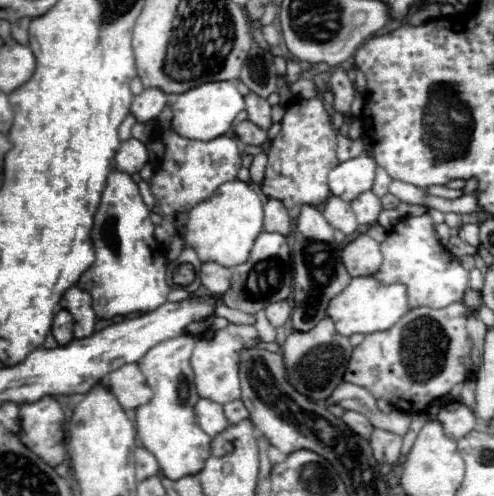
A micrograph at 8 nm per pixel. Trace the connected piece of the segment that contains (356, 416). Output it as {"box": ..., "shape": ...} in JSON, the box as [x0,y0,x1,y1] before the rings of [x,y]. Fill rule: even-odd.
{"box":[343,410,373,438],"shape":[[[347,410],[343,416],[343,422],[353,430],[353,432],[357,432],[359,436],[363,436],[363,438],[369,438],[371,436],[371,432],[373,432],[373,426],[371,426],[371,422],[363,416],[363,414],[359,414],[359,412],[351,412],[351,410]]]}

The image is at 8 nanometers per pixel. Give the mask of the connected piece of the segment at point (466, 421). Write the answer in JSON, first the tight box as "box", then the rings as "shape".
{"box":[437,402,477,440],"shape":[[[453,402],[441,408],[441,412],[437,414],[437,420],[443,424],[443,428],[447,428],[447,436],[451,436],[453,440],[467,436],[477,426],[473,410],[463,402]]]}

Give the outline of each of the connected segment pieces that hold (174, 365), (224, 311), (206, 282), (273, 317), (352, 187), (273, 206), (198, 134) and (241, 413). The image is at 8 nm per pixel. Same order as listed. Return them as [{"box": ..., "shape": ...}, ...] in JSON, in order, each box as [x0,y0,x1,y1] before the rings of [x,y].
[{"box":[137,334,211,480],"shape":[[[183,334],[167,342],[161,342],[137,362],[147,378],[147,384],[153,390],[153,398],[137,408],[137,436],[141,444],[157,458],[163,474],[171,480],[179,480],[179,476],[199,472],[207,456],[211,454],[211,436],[207,436],[195,424],[193,414],[193,406],[199,400],[195,390],[195,374],[191,368],[191,352],[195,344],[195,336]]]},{"box":[215,304,255,324],"shape":[[[219,304],[219,312],[215,312],[215,316],[225,316],[231,324],[253,324],[255,322],[255,316],[249,316],[249,314],[243,314],[243,312],[235,312],[231,308],[223,308]]]},{"box":[199,262,231,294],"shape":[[[203,262],[201,272],[199,272],[201,284],[211,292],[211,294],[223,294],[229,288],[231,280],[231,268],[225,268],[217,262]]]},{"box":[265,300,291,328],"shape":[[[281,300],[281,302],[269,304],[269,306],[265,308],[265,312],[267,312],[267,320],[277,328],[277,326],[283,326],[283,324],[289,320],[289,316],[291,316],[291,306],[289,306],[285,300]]]},{"box":[329,148,377,202],"shape":[[[365,148],[363,154],[347,162],[341,162],[329,172],[329,188],[335,196],[351,202],[361,192],[371,190],[375,180],[375,170],[377,170],[377,162],[369,152],[369,148]]]},{"box":[265,198,291,236],"shape":[[[267,198],[267,202],[265,202],[265,230],[267,232],[283,232],[283,236],[287,236],[291,232],[291,216],[287,214],[281,200]]]},{"box":[171,82,245,140],"shape":[[[207,82],[201,84],[199,88],[193,88],[191,92],[183,92],[183,96],[175,96],[171,108],[173,108],[171,126],[175,128],[177,134],[193,140],[213,140],[217,136],[227,134],[233,128],[237,114],[245,108],[245,100],[237,90],[235,82]]]},{"box":[223,400,249,424],"shape":[[[233,400],[233,402],[225,404],[223,410],[225,410],[225,416],[227,416],[227,420],[229,420],[231,424],[237,424],[237,422],[249,418],[249,412],[247,412],[247,408],[243,406],[241,400]]]}]

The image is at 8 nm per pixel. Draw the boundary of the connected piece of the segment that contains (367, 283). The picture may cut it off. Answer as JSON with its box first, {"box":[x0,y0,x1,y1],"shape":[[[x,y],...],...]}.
{"box":[327,276,409,336],"shape":[[[363,276],[363,278],[353,278],[349,286],[329,302],[327,316],[333,320],[335,330],[341,336],[353,336],[353,334],[371,334],[371,332],[387,330],[407,310],[409,306],[407,306],[407,294],[403,284],[383,286],[373,276]]]}

